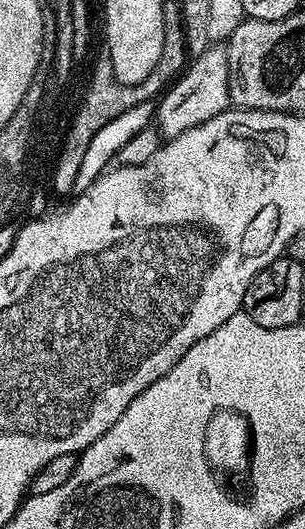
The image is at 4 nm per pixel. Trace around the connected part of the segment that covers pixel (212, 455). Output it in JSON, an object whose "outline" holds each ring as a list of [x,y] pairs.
{"outline":[[[218,402],[210,408],[205,417],[205,426],[201,426],[201,462],[205,462],[205,470],[209,470],[209,478],[217,482],[221,494],[229,497],[229,502],[253,502],[253,463],[250,461],[252,454],[253,426],[252,417],[244,408],[237,406],[222,406]]]}

